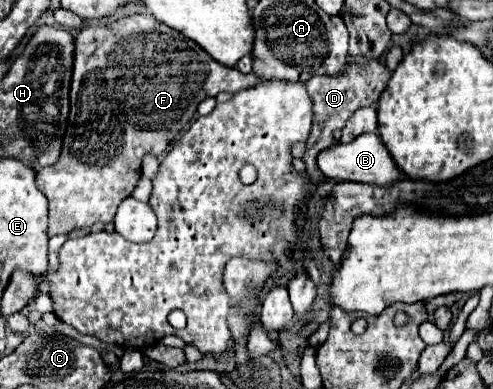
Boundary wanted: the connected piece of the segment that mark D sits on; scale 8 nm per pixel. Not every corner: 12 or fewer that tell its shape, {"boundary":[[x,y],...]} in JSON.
{"boundary":[[379,60],[307,80],[313,128],[303,154],[311,184],[315,156],[335,144],[349,116],[377,104],[391,78]]}

